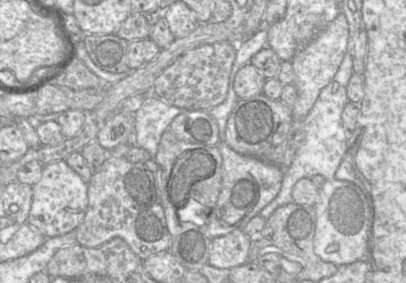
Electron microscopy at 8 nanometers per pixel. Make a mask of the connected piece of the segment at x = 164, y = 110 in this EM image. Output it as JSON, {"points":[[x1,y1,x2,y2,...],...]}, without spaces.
{"points":[[149,94,149,98,134,113,135,145,145,149,152,158,156,155,163,133,179,114,189,111,171,106]]}

